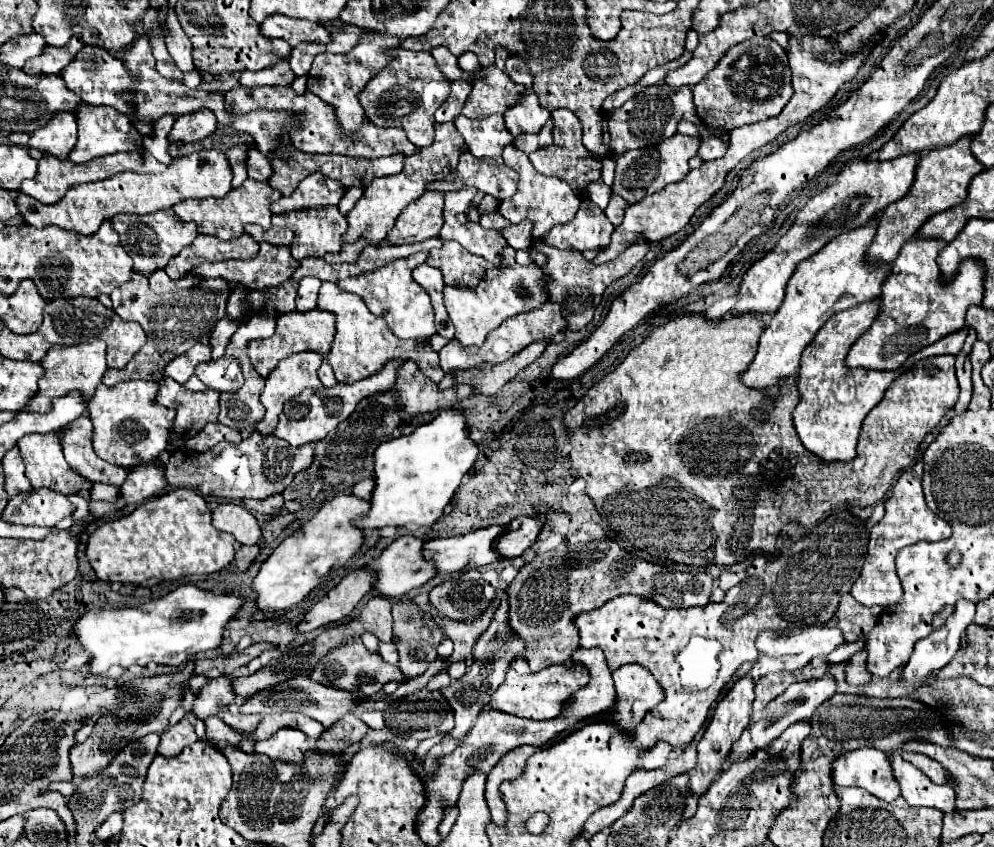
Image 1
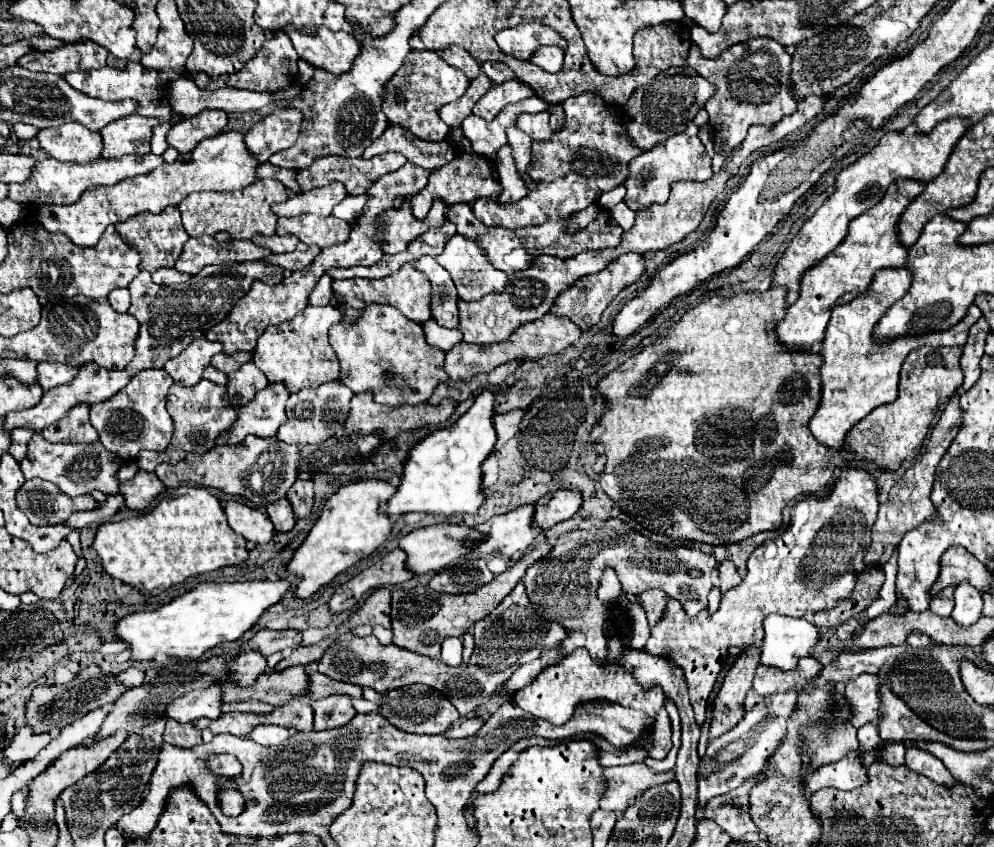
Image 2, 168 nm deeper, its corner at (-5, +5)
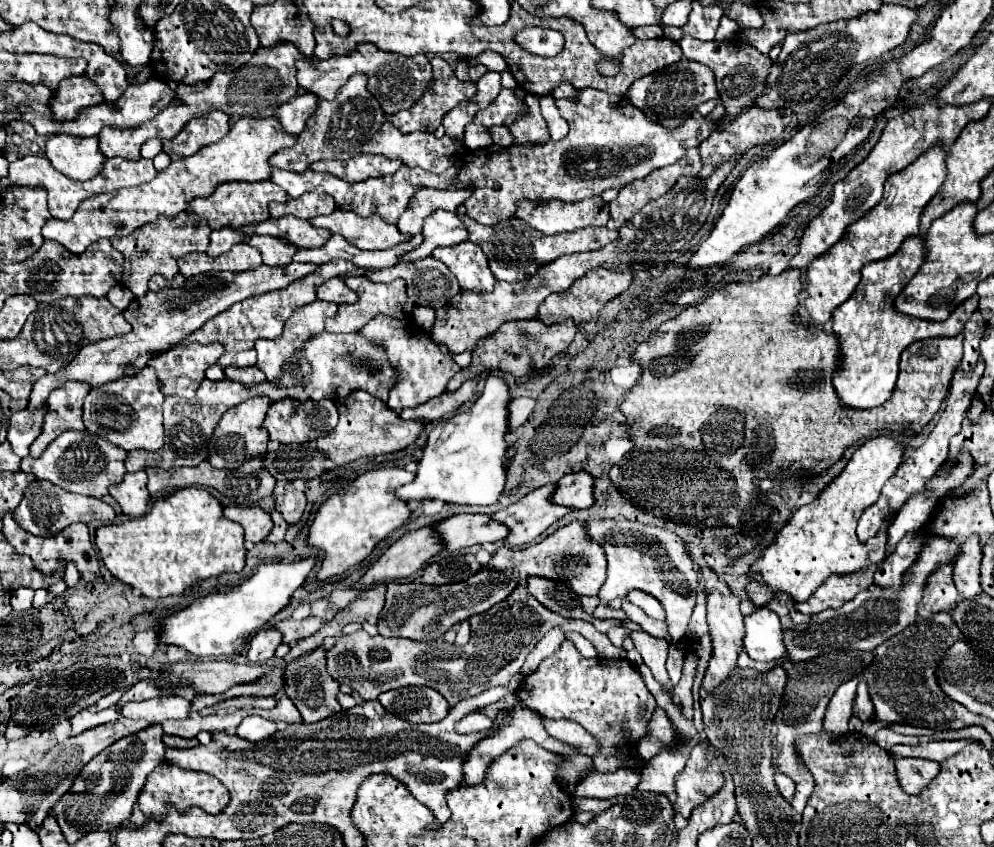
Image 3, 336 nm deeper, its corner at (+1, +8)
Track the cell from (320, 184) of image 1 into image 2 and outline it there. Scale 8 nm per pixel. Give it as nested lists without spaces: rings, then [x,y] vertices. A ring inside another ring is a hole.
[[[334,181],[326,187],[316,187],[306,193],[296,193],[284,203],[274,203],[272,211],[276,215],[304,215],[304,213],[316,213],[316,215],[330,215],[332,209],[346,197],[346,189],[342,183]]]

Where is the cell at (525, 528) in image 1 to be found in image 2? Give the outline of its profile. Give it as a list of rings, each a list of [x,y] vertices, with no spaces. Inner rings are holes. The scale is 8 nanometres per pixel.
[[[570,489],[552,491],[534,505],[536,511],[534,511],[532,525],[540,531],[546,531],[560,521],[570,519],[580,509],[580,503],[582,499],[578,491],[570,491]]]

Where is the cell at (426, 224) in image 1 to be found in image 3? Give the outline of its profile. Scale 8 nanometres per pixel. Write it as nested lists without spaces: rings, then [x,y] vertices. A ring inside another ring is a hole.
[[[334,210],[328,216],[314,216],[308,222],[314,228],[328,230],[332,236],[344,236],[360,250],[388,250],[410,238],[400,234],[396,226],[380,220],[380,216],[360,218],[348,210]]]

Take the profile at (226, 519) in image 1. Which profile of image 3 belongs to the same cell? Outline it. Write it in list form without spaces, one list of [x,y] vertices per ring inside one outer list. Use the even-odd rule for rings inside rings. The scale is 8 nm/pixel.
[[[228,506],[224,508],[224,516],[232,522],[242,524],[244,528],[244,540],[256,544],[262,542],[270,530],[272,530],[272,520],[270,514],[264,512],[258,506],[250,506],[250,508],[238,508],[238,506]]]

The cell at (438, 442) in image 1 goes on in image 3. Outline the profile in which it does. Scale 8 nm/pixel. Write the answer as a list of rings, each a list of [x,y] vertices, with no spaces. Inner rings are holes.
[[[488,376],[486,386],[474,406],[468,412],[456,414],[430,432],[424,456],[418,462],[416,480],[398,488],[396,496],[406,502],[436,498],[452,504],[468,506],[490,506],[498,502],[498,496],[506,484],[506,452],[508,442],[508,404],[510,388],[504,378]]]

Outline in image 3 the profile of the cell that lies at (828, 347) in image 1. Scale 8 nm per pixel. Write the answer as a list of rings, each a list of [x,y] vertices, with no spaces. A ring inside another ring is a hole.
[[[912,234],[902,242],[900,252],[894,252],[892,256],[880,262],[864,265],[858,288],[840,308],[836,308],[832,316],[834,334],[838,334],[840,338],[842,354],[842,370],[834,374],[834,388],[840,400],[852,408],[870,408],[884,404],[892,396],[902,350],[910,342],[916,342],[920,338],[960,334],[970,314],[978,308],[978,294],[964,300],[964,304],[960,304],[960,308],[956,308],[956,312],[948,316],[948,320],[940,322],[904,316],[894,308],[896,296],[902,292],[902,288],[910,282],[910,278],[920,270],[920,266],[926,260],[924,238],[924,234]]]

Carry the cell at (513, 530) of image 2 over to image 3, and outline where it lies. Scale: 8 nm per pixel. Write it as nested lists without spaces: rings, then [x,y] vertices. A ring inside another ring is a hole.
[[[556,484],[542,486],[526,494],[516,504],[492,514],[494,520],[510,528],[510,536],[506,538],[510,546],[530,544],[534,538],[546,532],[548,526],[552,526],[554,522],[558,522],[570,512],[570,508],[558,506],[552,502],[554,490],[556,490]]]

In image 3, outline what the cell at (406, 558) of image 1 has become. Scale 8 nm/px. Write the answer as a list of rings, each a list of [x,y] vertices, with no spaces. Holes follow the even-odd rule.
[[[456,514],[448,520],[436,522],[436,532],[446,544],[448,552],[458,552],[474,544],[502,542],[508,536],[508,526],[496,522],[488,514]]]

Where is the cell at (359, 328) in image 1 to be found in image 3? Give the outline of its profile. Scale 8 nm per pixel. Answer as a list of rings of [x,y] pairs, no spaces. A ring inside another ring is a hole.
[[[376,316],[376,320],[370,320],[362,330],[362,336],[368,340],[386,346],[388,360],[398,372],[398,382],[390,392],[388,406],[392,410],[404,410],[404,408],[416,408],[430,398],[436,398],[444,392],[448,380],[460,372],[460,366],[452,360],[452,356],[442,354],[438,346],[434,346],[428,340],[428,334],[416,328],[410,320],[392,320],[388,316]]]

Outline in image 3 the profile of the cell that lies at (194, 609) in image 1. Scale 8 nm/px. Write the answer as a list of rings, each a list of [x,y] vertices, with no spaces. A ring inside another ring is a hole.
[[[302,558],[290,564],[286,562],[260,564],[256,574],[244,584],[198,598],[184,610],[164,618],[160,642],[182,646],[190,654],[200,658],[210,656],[218,658],[240,652],[248,638],[252,638],[264,624],[268,624],[280,610],[284,610],[290,604],[292,594],[306,582],[314,564],[316,558]]]

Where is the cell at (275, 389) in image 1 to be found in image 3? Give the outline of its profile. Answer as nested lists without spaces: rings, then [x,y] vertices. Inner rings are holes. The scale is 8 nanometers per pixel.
[[[252,398],[246,400],[234,408],[230,408],[228,412],[224,412],[224,416],[220,418],[220,422],[214,428],[212,434],[212,442],[210,442],[210,458],[208,462],[214,468],[240,468],[246,460],[254,458],[254,456],[264,456],[266,454],[266,446],[268,446],[268,432],[264,432],[260,428],[260,424],[264,422],[264,416],[268,412],[270,404],[268,400],[262,398]]]

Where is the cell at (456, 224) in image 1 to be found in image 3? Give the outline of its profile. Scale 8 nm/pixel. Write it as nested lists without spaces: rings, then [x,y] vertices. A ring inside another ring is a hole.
[[[458,214],[458,216],[464,220],[464,224],[470,232],[470,242],[484,250],[494,278],[506,280],[506,282],[526,280],[526,278],[534,276],[540,266],[550,264],[558,256],[598,250],[598,248],[606,246],[608,242],[616,240],[616,236],[618,236],[618,230],[610,230],[606,226],[582,228],[582,230],[568,232],[564,236],[546,236],[542,232],[536,232],[532,226],[528,226],[524,220],[518,220],[518,218],[510,218],[510,220],[504,220],[504,222],[494,224],[494,226],[482,226],[482,224],[476,224],[474,220],[468,220],[468,216],[464,216],[464,214]]]

